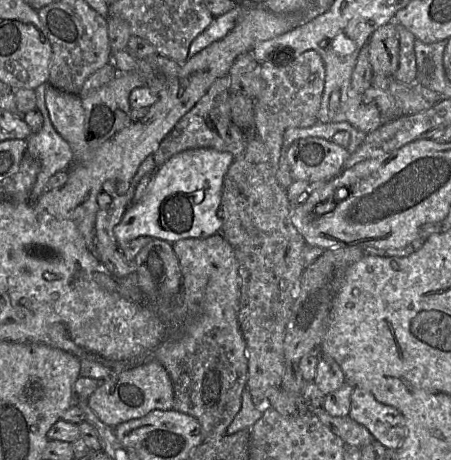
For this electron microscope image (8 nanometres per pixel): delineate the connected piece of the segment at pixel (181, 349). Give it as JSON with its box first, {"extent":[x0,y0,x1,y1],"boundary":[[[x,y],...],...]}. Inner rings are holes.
{"extent":[158,233,248,441],"boundary":[[[221,233],[207,238],[177,241],[173,249],[182,272],[182,300],[192,319],[184,334],[165,350],[158,352],[158,361],[167,371],[173,386],[173,410],[194,417],[201,425],[204,441],[221,438],[242,406],[242,394],[248,380],[247,346],[240,330],[239,274],[235,251]]]}

